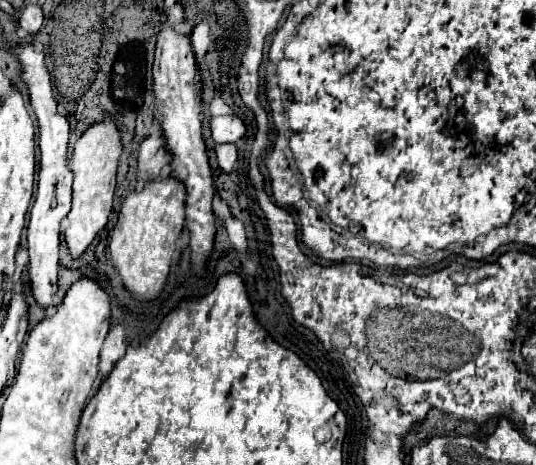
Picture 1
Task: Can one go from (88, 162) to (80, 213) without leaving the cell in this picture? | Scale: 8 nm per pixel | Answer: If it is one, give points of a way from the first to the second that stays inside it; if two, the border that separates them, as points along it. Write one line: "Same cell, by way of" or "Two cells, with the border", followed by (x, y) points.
Same cell, by way of (87, 188)

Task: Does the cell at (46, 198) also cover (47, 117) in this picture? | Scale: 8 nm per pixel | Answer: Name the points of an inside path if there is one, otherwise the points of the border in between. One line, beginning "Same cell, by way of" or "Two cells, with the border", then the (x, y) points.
Same cell, by way of (52, 158)

